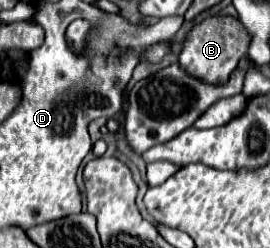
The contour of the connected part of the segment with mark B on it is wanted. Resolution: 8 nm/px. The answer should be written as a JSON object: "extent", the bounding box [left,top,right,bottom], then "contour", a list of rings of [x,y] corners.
{"extent":[179,17,251,83],"contour":[[[209,17],[187,33],[179,63],[183,69],[187,69],[187,73],[199,79],[207,79],[209,83],[227,83],[231,71],[237,67],[239,59],[247,53],[249,43],[251,37],[239,19]]]}

